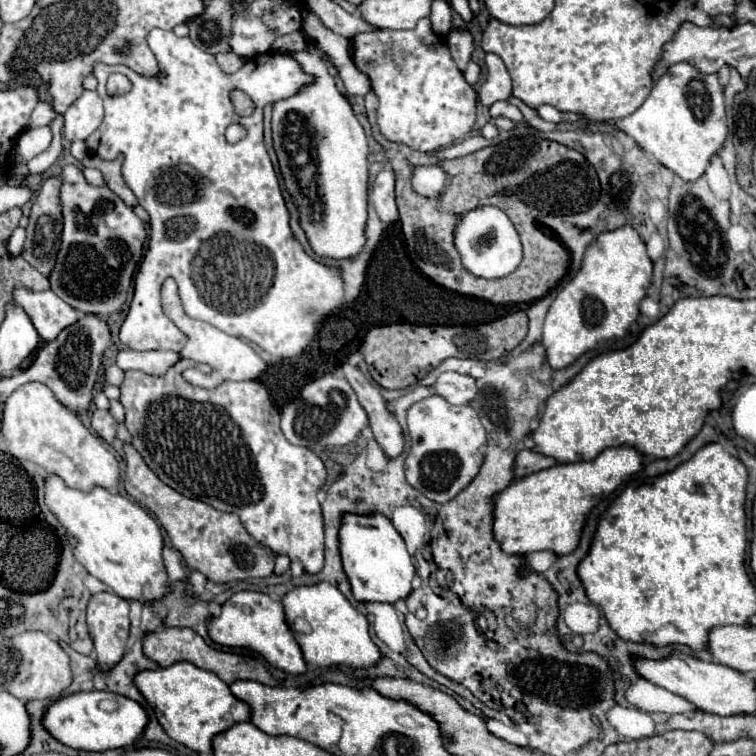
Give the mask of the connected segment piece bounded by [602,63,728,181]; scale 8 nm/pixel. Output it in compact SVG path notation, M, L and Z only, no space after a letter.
M678 63L652 87L648 99L620 121L602 121L632 137L660 165L674 171L684 181L696 181L704 175L710 159L722 149L728 125L724 95L718 75L702 75L688 63Z

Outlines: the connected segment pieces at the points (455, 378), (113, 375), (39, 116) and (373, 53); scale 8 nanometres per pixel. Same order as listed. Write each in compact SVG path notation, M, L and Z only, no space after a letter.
M442 373L436 381L436 385L430 387L432 393L442 395L444 399L448 399L454 405L464 405L464 403L472 403L478 395L478 387L476 381L470 375L462 375L462 373Z
M110 365L110 367L106 367L106 381L110 383L110 385L120 385L122 383L122 379L124 379L124 371L118 367L118 365Z
M38 103L36 109L34 109L32 115L30 115L30 123L28 123L28 127L34 129L34 127L50 125L54 117L56 117L56 113L54 113L54 109L52 109L50 103Z
M422 19L422 21L420 21L414 29L410 29L410 31L376 29L376 31L370 31L370 33L358 33L352 41L354 41L354 55L352 55L352 59L354 59L356 67L358 67L362 73L366 73L366 75L370 77L372 89L376 91L376 95L378 95L378 99L380 99L380 105L378 105L378 127L380 127L380 133L382 133L388 141L404 143L404 145L408 145L408 147L412 147L412 149L416 151L433 153L436 156L436 151L444 149L443 147L446 147L446 145L450 147L450 143L453 143L451 145L458 143L454 141L458 141L458 139L462 139L464 135L470 133L470 129L472 129L472 125L474 125L474 121L476 121L476 91L472 89L472 85L466 83L464 75L458 71L456 63L452 61L450 51L448 51L448 45L446 45L446 39L444 39L444 37L436 37L434 31L430 29L430 19Z

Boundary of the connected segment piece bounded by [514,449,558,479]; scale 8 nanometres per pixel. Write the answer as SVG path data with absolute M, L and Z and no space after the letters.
M524 449L516 457L516 467L514 467L516 469L516 479L522 479L522 477L532 475L532 473L542 471L542 469L548 469L548 467L552 467L556 463L558 461L554 457L548 457L548 455L542 455L542 453Z

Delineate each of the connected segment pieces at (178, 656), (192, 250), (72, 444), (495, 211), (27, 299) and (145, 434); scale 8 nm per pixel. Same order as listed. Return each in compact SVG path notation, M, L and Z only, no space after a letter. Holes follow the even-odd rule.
M172 627L172 629L162 629L162 631L154 631L150 635L146 635L146 639L142 639L142 647L144 647L144 655L152 661L156 661L160 667L170 667L174 663L180 661L188 661L200 669L212 671L216 673L224 683L232 685L238 679L250 679L250 681L258 681L264 685L280 685L276 679L272 679L272 675L266 671L266 667L262 663L256 663L250 657L242 657L242 655L234 655L228 651L218 651L214 647L210 647L196 631L192 629L180 629L180 627Z
M152 29L146 39L160 63L160 69L164 71L164 77L146 79L124 65L110 67L104 63L94 63L92 73L98 79L98 93L106 101L104 103L106 115L100 129L96 129L98 135L92 133L86 139L88 151L104 161L114 161L118 155L124 155L122 177L126 185L132 189L132 193L138 197L140 205L150 215L150 229L152 229L150 243L142 259L140 271L134 279L134 299L120 327L120 341L134 351L150 351L150 349L180 351L186 345L186 335L180 333L180 329L176 329L176 325L162 313L160 307L162 281L172 277L178 285L184 311L192 313L192 319L206 321L228 335L244 337L276 357L298 357L314 339L318 325L336 307L342 305L344 283L338 269L316 263L312 257L304 253L302 245L290 233L284 197L280 193L274 167L262 141L262 109L270 103L276 103L278 99L296 95L302 89L302 85L312 83L314 77L306 75L306 71L298 67L298 61L290 53L264 53L252 57L234 75L226 75L218 67L214 55L198 49L188 37L176 37L172 31ZM112 73L126 75L134 91L130 89L124 95L112 97L110 107L110 95L106 93L106 79ZM232 89L246 91L256 103L256 111L250 117L238 117L234 113L228 97ZM230 123L240 123L248 129L246 137L234 145L226 143L224 139L224 131ZM240 241L254 243L254 247L240 247Z
M26 383L18 387L4 403L2 435L8 453L20 461L34 463L40 473L58 475L64 483L78 491L92 491L94 487L116 489L120 481L120 463L106 449L104 441L90 433L78 415L60 405L54 393L42 383Z
M482 205L462 215L454 227L454 247L462 259L462 267L480 279L502 279L514 273L522 261L518 231L500 207Z
M26 287L14 289L14 301L26 309L36 331L44 341L52 341L62 329L74 325L82 313L66 305L54 291L30 291Z
M180 359L162 377L126 371L126 379L120 385L120 403L126 409L124 423L132 433L132 445L144 457L146 465L174 491L204 501L218 511L236 513L244 529L258 543L270 547L276 555L300 561L306 573L318 573L324 567L324 525L316 499L320 487L326 483L322 459L308 447L296 447L286 441L278 427L280 413L260 381L222 381L216 389L202 389L182 379L182 371L194 365L204 373L212 371L190 359Z

